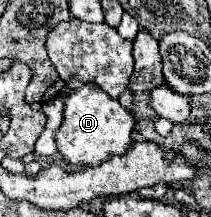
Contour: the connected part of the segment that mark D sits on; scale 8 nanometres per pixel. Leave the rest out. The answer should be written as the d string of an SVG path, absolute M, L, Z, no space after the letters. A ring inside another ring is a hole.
M84 84L64 98L64 122L56 134L56 146L70 166L96 166L110 156L122 156L132 146L136 120L116 98L104 94L96 84Z

